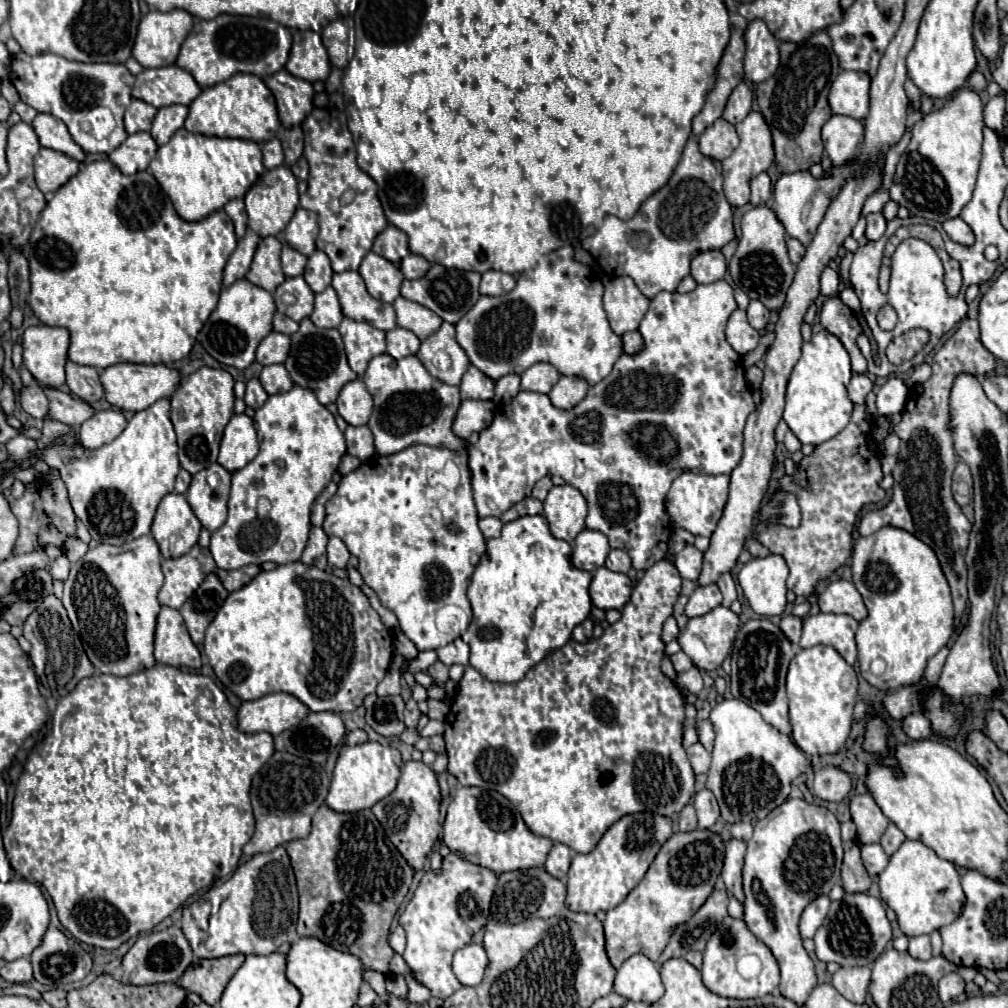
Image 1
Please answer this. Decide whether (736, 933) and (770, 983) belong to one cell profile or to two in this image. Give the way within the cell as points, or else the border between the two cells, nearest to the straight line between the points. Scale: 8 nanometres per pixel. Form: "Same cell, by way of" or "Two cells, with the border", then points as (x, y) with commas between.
Same cell, by way of (762, 955), (772, 979)

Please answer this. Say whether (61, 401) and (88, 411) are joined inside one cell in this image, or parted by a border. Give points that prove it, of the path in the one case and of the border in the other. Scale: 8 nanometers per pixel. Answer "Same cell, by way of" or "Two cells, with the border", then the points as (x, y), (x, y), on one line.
Same cell, by way of (75, 403)

